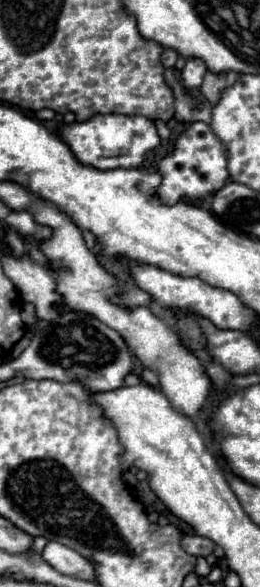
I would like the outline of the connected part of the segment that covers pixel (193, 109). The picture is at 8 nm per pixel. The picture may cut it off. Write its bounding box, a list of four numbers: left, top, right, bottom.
[165,69,211,121]

